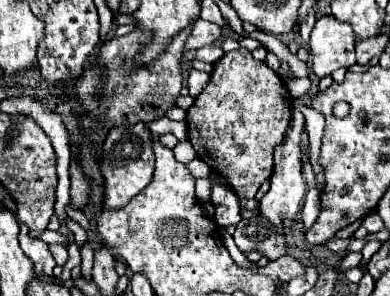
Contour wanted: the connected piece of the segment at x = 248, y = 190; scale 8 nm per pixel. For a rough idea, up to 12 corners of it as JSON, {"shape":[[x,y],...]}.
{"shape":[[223,54],[187,110],[189,142],[255,198],[291,118],[265,62]]}

